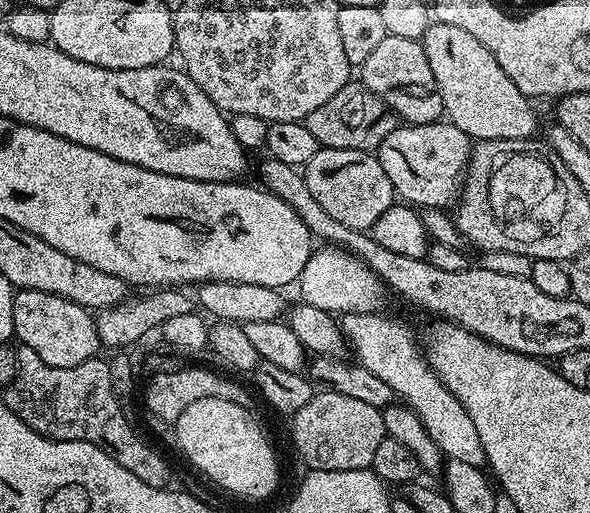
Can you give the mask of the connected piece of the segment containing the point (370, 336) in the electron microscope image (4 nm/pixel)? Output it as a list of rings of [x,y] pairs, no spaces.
[[[350,313],[341,317],[340,325],[342,334],[347,338],[351,351],[355,352],[355,359],[359,365],[368,368],[374,376],[380,378],[394,390],[395,395],[420,415],[421,423],[427,429],[429,436],[435,440],[437,447],[440,448],[447,459],[459,460],[470,464],[479,469],[487,465],[486,453],[477,435],[476,424],[473,423],[471,416],[465,411],[464,406],[456,400],[452,392],[445,389],[443,382],[435,375],[434,370],[427,364],[425,353],[421,348],[419,339],[413,330],[402,320],[384,316],[385,313]]]

